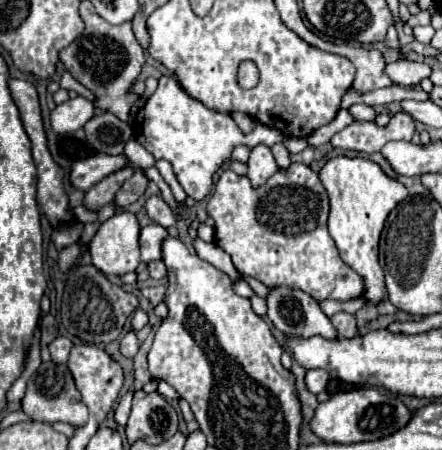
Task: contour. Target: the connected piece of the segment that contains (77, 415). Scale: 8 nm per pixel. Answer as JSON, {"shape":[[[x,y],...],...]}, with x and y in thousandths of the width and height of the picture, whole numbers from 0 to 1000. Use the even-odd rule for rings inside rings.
{"shape":[[[95,804],[90,818],[68,836],[59,876],[50,884],[50,916],[81,938],[104,938],[104,942],[149,938],[172,951],[190,947],[199,933],[199,907],[181,889],[181,871],[167,858],[167,840],[158,822],[145,809],[127,809],[127,804]]]}

